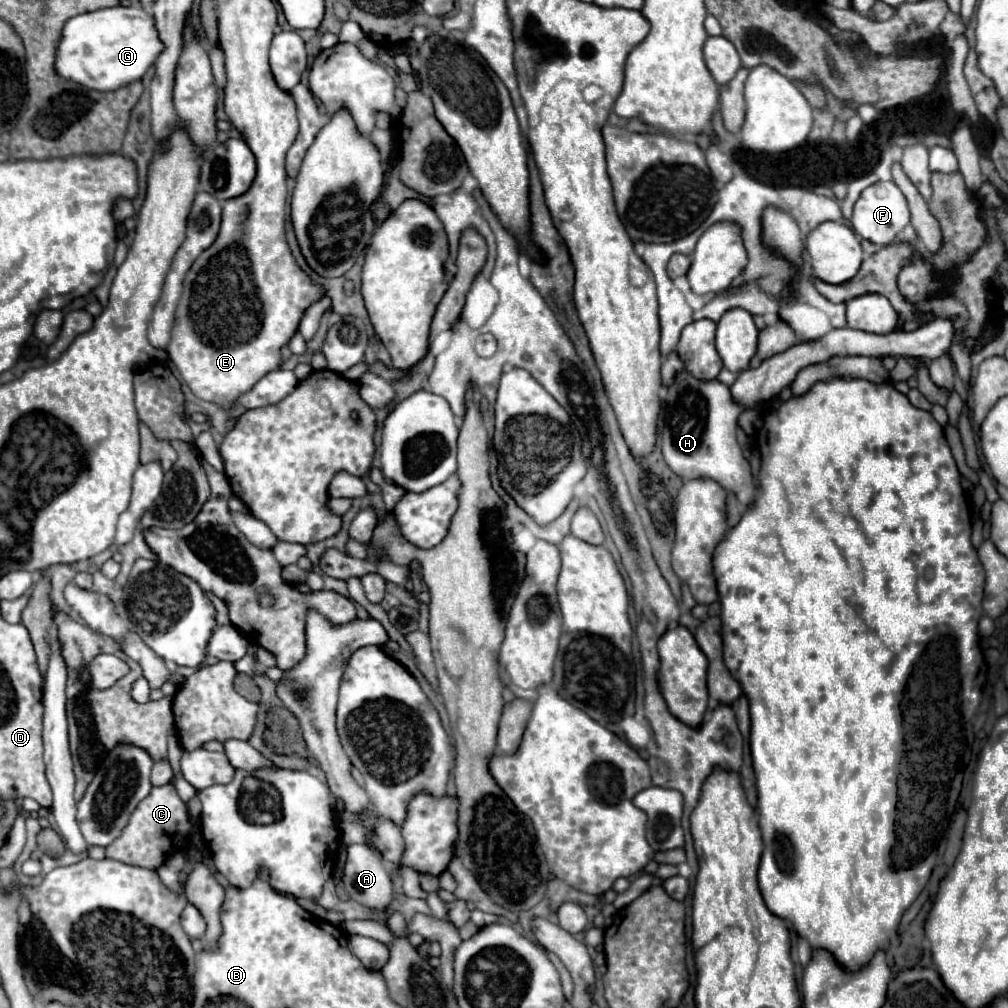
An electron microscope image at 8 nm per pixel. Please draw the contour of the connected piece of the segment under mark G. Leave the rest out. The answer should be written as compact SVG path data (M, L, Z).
M115 6L79 14L65 22L55 50L55 72L89 90L115 92L145 76L149 66L161 54L163 44L157 38L153 16L139 6Z

